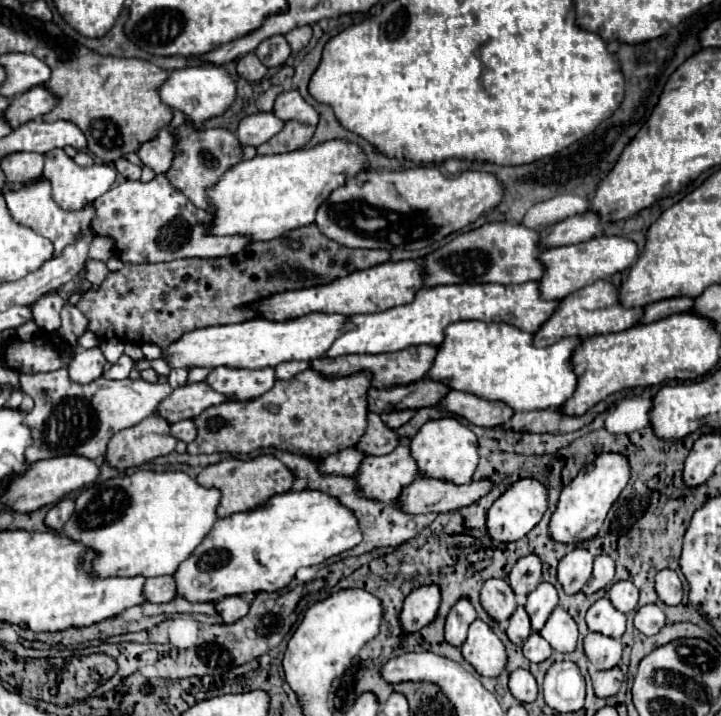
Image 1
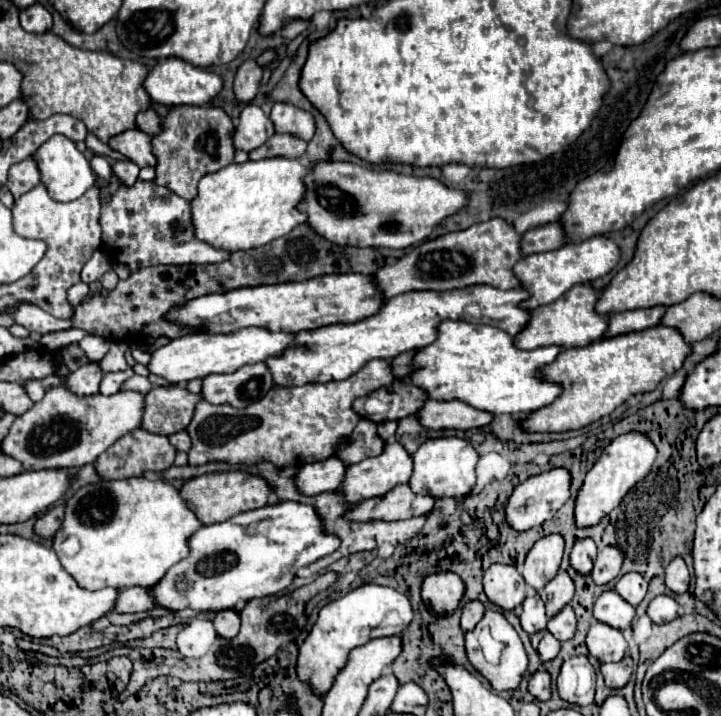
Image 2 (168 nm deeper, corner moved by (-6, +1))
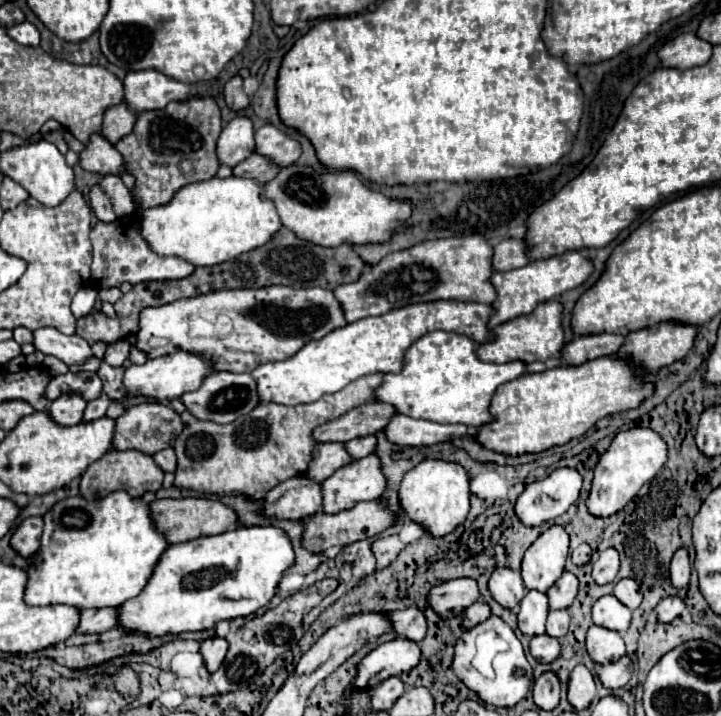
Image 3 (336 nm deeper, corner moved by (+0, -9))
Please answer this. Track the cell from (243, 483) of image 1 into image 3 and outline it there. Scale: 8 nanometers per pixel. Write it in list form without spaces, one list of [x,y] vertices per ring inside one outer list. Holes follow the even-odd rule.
[[[164,498],[164,500],[154,500],[150,504],[152,518],[156,522],[156,528],[166,534],[170,544],[176,542],[186,542],[194,540],[200,536],[212,536],[212,534],[222,534],[226,530],[234,530],[238,526],[238,514],[228,508],[226,504],[218,500],[208,500],[208,498]]]

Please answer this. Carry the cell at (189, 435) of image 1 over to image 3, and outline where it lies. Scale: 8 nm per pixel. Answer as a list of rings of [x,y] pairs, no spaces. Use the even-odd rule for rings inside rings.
[[[172,448],[160,450],[158,454],[154,454],[154,462],[164,470],[164,472],[174,472],[176,470],[176,454]]]

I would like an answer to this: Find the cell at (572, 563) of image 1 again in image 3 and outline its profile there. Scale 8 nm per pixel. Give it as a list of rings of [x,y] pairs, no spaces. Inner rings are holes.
[[[580,544],[580,546],[572,552],[572,562],[574,562],[576,566],[584,566],[584,564],[590,562],[590,554],[592,554],[590,546],[588,546],[588,544]]]

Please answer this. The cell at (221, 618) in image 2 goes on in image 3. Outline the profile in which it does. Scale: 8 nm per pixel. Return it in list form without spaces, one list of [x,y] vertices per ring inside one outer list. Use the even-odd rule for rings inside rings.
[[[214,636],[214,638],[206,638],[206,640],[202,642],[200,652],[202,652],[204,662],[206,662],[206,666],[208,666],[210,672],[218,670],[218,666],[222,664],[222,660],[224,660],[224,656],[226,656],[226,650],[228,650],[226,638]]]

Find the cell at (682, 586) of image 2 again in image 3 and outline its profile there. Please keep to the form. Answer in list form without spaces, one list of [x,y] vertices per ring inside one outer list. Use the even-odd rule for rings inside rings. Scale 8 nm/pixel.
[[[678,550],[670,562],[670,582],[674,588],[686,588],[690,580],[690,560],[686,550]]]

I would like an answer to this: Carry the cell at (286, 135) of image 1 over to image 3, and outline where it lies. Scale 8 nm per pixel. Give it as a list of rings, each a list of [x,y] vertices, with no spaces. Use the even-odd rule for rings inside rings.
[[[254,152],[250,158],[240,162],[238,166],[234,166],[234,176],[254,178],[260,184],[266,184],[266,182],[274,180],[278,172],[280,172],[280,166],[274,164],[268,156],[262,156],[258,152]]]

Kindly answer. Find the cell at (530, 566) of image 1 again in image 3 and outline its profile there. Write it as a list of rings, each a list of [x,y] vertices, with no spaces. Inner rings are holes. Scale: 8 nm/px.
[[[550,526],[526,550],[522,560],[522,580],[528,590],[546,592],[562,576],[568,542],[568,534],[562,526]]]

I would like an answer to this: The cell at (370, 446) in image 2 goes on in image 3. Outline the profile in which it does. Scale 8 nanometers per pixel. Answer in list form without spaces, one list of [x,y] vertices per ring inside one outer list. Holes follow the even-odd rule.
[[[344,442],[316,444],[314,458],[308,466],[306,476],[316,482],[324,482],[326,478],[330,478],[330,474],[340,470],[342,466],[348,466],[350,462],[354,462],[354,458],[350,458]]]

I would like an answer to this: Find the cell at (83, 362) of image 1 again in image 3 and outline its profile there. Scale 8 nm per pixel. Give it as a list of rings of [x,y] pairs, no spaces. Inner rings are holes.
[[[62,394],[48,408],[50,416],[62,426],[78,424],[82,420],[84,410],[86,410],[86,400],[80,394]]]

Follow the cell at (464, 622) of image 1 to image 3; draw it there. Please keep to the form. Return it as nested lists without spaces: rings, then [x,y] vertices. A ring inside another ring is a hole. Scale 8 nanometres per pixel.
[[[474,602],[470,608],[464,610],[464,622],[462,622],[462,626],[464,626],[464,630],[470,630],[476,624],[484,622],[488,616],[490,616],[490,606],[484,604],[484,602]]]

